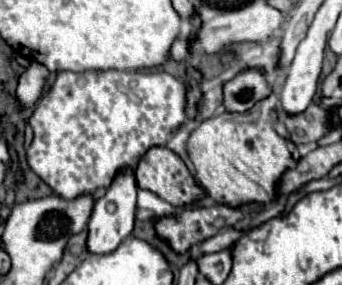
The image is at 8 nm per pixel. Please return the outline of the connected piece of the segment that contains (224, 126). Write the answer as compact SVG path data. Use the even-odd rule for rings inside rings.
M273 92L273 96L269 96L265 102L259 102L251 112L245 112L245 114L225 112L217 118L201 122L191 132L191 136L187 140L187 152L195 166L195 178L205 188L205 192L209 192L211 200L215 200L217 204L225 204L225 206L245 206L245 202L269 204L279 198L279 194L277 194L279 178L285 174L285 170L289 170L293 166L293 158L287 148L287 140L275 132L273 114L275 114L277 102L279 102L279 98Z

